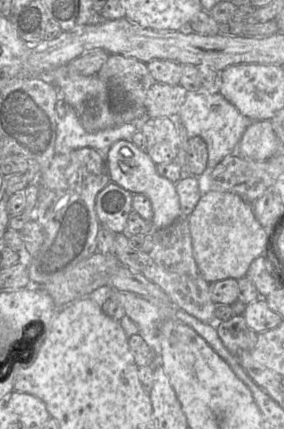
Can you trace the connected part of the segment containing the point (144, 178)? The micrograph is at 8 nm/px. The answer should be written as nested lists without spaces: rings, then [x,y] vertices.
[[[121,140],[111,146],[105,157],[111,182],[133,194],[143,194],[150,199],[153,209],[151,224],[155,231],[172,225],[181,217],[179,196],[175,183],[158,174],[157,164],[153,162],[145,150],[140,149],[129,141]]]

